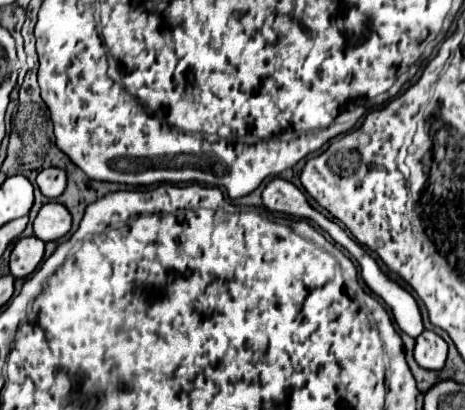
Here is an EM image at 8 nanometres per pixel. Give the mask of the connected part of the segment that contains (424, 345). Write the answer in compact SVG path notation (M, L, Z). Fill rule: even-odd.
M424 330L416 338L414 358L422 368L426 368L426 370L442 370L446 354L448 354L448 344L436 332Z

